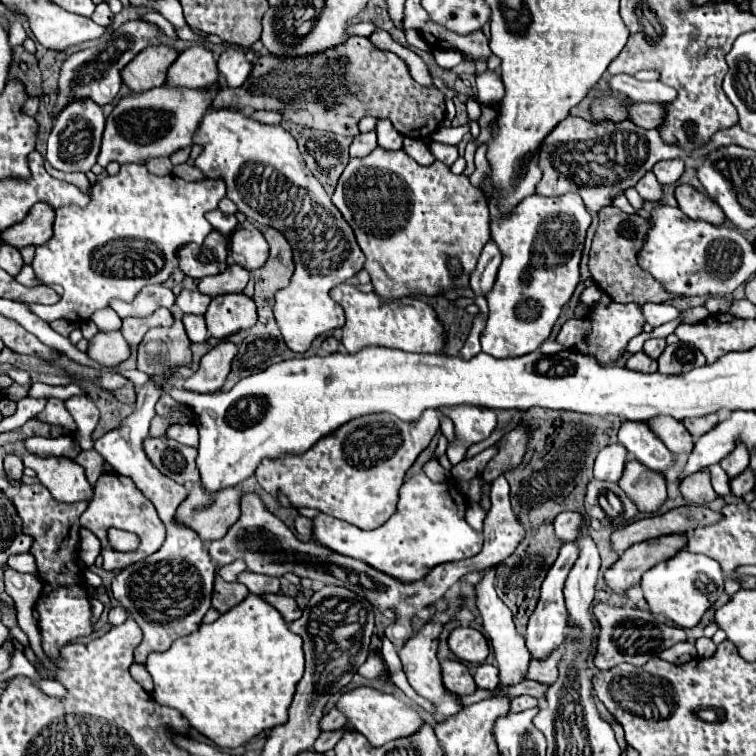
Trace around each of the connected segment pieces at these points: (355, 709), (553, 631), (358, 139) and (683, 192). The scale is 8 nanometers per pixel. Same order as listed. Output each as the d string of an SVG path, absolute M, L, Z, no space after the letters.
M358 687L358 689L342 695L340 701L336 703L336 707L348 717L348 723L352 727L356 727L370 741L372 747L382 747L388 741L400 739L404 735L414 735L414 731L418 731L426 723L414 707L402 703L400 699L396 699L392 695L376 691L372 687Z
M562 543L560 555L556 559L556 563L550 567L544 583L542 583L542 593L540 593L540 601L528 621L528 631L526 631L526 645L532 653L532 657L536 659L544 659L550 651L554 651L562 641L564 641L564 629L568 625L568 611L564 605L564 581L566 575L570 571L570 567L574 565L574 559L578 559L578 545L576 543Z
M374 131L360 133L360 135L354 137L354 141L350 145L350 157L364 157L376 147L378 147L378 143L376 143L376 133Z
M678 185L676 187L676 201L678 201L680 209L692 219L702 219L712 225L724 223L722 209L708 195L696 191L692 185Z

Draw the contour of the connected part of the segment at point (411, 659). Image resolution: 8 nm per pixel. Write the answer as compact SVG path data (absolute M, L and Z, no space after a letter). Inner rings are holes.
M458 595L458 597L454 597L454 599L444 599L444 601L446 601L446 609L444 609L444 611L436 611L436 613L430 617L430 621L428 621L420 631L416 631L416 633L406 641L406 645L398 651L398 655L400 655L400 659L402 659L404 673L406 673L406 677L408 677L408 683L414 687L414 691L416 691L420 697L424 697L424 699L428 699L428 701L432 701L432 703L436 705L436 715L438 715L438 719L452 717L452 715L456 715L456 713L462 709L462 705L458 703L458 697L442 687L440 663L438 663L438 657L436 657L436 653L438 653L438 637L440 637L444 625L446 625L448 621L452 621L454 615L458 613L458 609L462 607L462 595Z

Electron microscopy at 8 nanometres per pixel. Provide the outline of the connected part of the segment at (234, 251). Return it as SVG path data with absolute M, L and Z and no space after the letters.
M238 223L234 233L230 235L230 253L228 265L242 265L248 271L262 267L268 259L268 243L264 235L250 223Z

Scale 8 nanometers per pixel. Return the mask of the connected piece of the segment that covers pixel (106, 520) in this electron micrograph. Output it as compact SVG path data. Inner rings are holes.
M115 472L102 473L96 483L96 489L94 489L94 499L90 501L88 509L82 513L80 517L80 523L84 529L92 531L98 539L100 539L100 545L102 545L102 567L106 571L114 571L114 569L124 569L136 561L142 561L146 559L148 555L152 555L154 551L160 549L166 538L166 527L160 519L158 519L158 513L154 509L154 505L134 487L134 483L124 477L124 475L117 474ZM110 527L116 527L116 529L124 529L124 531L130 531L130 533L136 533L140 537L140 545L136 551L130 551L130 553L120 553L120 551L114 551L110 547L110 543L106 543L106 535L108 535L108 529Z

